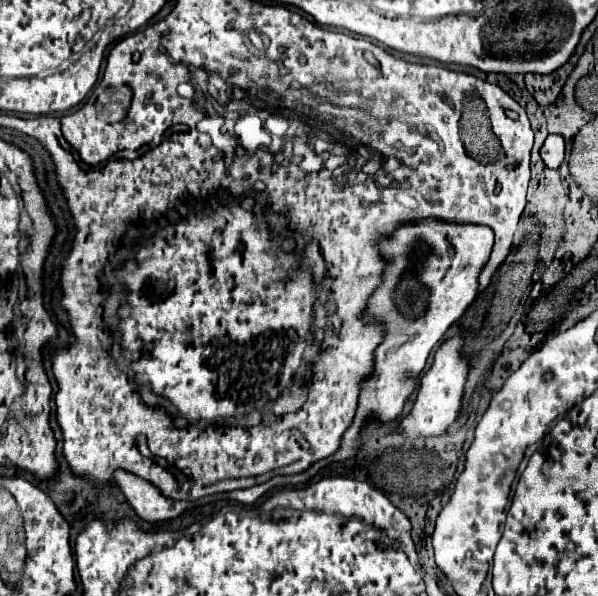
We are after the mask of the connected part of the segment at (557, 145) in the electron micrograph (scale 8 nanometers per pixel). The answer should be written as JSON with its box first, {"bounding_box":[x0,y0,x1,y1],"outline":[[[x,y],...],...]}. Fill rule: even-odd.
{"bounding_box":[541,135,565,169],"outline":[[[549,135],[541,147],[541,161],[549,169],[557,169],[565,157],[565,139],[561,135]]]}

